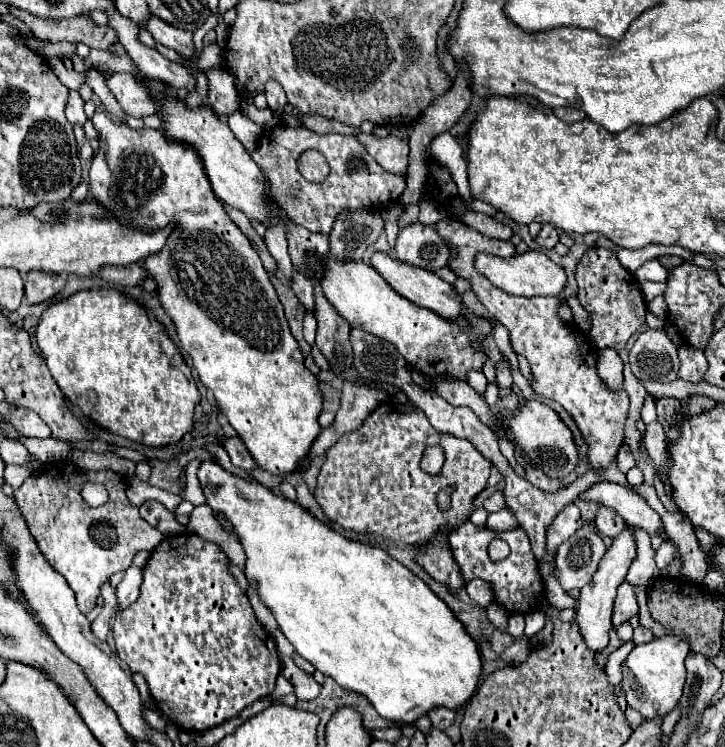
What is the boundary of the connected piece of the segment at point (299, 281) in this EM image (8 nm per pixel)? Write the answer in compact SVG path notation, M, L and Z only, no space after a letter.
M293 270L291 288L293 288L295 296L301 300L301 304L303 304L307 310L315 310L315 302L313 302L313 282L311 282L305 274Z

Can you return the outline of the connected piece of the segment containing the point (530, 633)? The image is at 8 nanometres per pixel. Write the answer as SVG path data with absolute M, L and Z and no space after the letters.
M533 610L533 612L527 613L524 617L526 623L525 636L527 638L533 638L545 626L544 614L539 610Z

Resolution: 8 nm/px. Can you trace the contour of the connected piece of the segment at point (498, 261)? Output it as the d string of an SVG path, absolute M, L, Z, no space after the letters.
M529 250L525 254L515 254L509 260L489 256L489 254L481 254L481 256L477 256L475 266L477 266L477 270L483 272L483 276L487 276L487 280L491 284L495 284L497 288L501 288L501 290L505 290L507 294L513 294L513 296L527 296L527 298L559 296L563 292L565 284L567 284L567 272L539 250Z

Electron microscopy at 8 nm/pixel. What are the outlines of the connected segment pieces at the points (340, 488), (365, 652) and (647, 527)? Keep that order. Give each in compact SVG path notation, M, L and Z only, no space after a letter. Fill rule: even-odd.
M385 400L365 418L365 422L357 430L341 436L341 440L337 440L329 448L325 466L321 466L321 472L319 472L319 484L313 494L319 506L323 508L323 512L329 516L329 520L344 530L355 530L363 534L370 532L381 534L391 540L403 540L405 544L413 544L415 548L419 548L421 552L417 554L415 562L427 574L431 574L439 584L447 586L453 594L457 594L457 590L465 586L465 580L449 548L449 532L469 520L477 494L487 486L489 468L491 468L491 462L469 440L435 432L435 428L425 418L423 410L419 410L413 402L401 404L401 402ZM429 444L441 444L445 450L445 466L435 476L429 476L419 468L423 450ZM443 486L455 486L451 494L449 512L439 512L435 504L435 496Z
M205 460L201 464L201 468L197 470L197 478L199 478L201 490L203 490L205 498L207 498L207 506L211 506L211 510L215 514L223 514L229 520L233 532L239 536L239 542L241 542L241 546L245 550L245 556L247 556L247 560L245 560L245 576L247 576L249 586L257 588L257 594L259 594L261 602L271 610L271 614L275 616L275 620L279 624L279 630L287 636L287 640L293 644L293 648L295 648L295 652L299 656L309 660L325 676L331 676L339 686L363 694L375 706L379 716L385 718L385 720L391 720L391 722L405 722L405 724L407 722L415 722L419 716L427 714L435 706L445 706L445 708L451 708L451 710L457 710L473 696L473 692L475 692L475 688L479 684L479 676L481 676L481 656L479 656L477 644L467 634L465 626L453 616L453 612L447 608L447 604L443 600L439 600L427 588L427 584L421 578L417 578L411 570L407 570L403 564L399 564L395 558L391 558L385 550L381 550L377 546L369 546L365 542L345 538L343 534L335 532L327 524L323 524L317 518L313 518L297 502L287 500L281 494L275 494L273 490L265 488L263 484L259 484L255 480L247 480L247 478L241 478L241 476L235 476L235 474L223 470L219 466L219 462Z
M599 482L591 486L587 492L583 492L581 498L611 506L627 524L643 528L645 532L649 532L649 536L659 534L663 542L671 540L665 532L661 516L647 504L647 500L641 494L637 494L629 486L615 484L615 482Z

